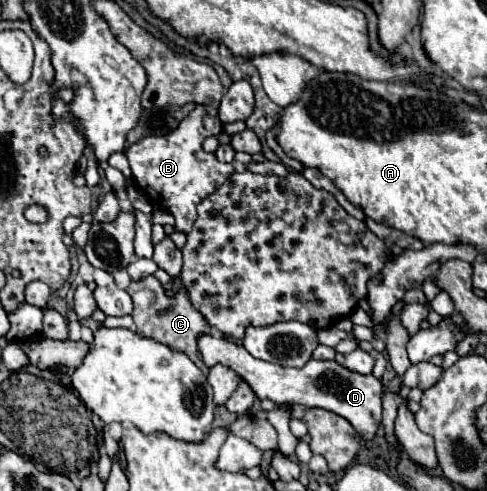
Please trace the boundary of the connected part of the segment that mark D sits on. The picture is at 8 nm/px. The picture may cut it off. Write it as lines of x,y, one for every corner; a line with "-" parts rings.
216,334
212,336
202,336
198,340
198,348
202,354
202,362
212,368
216,364
224,364
232,368
240,378
244,378
256,396
270,398
276,404
304,404
308,408
324,408
340,414
346,418
356,432
364,440
372,440
378,432
380,420
382,420
382,380
374,378
372,374
356,374
350,372
348,368
340,366
338,362
322,362
322,360
310,360
304,368
286,368
286,366
276,366
270,362
260,362
258,358
252,358
244,346
236,346

